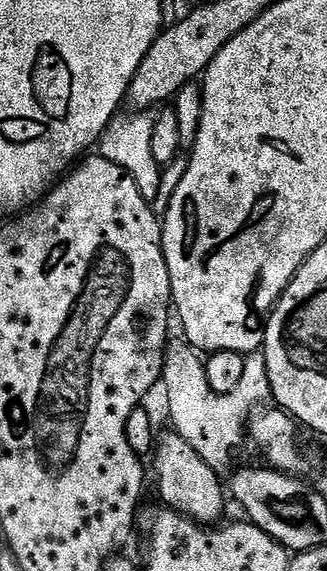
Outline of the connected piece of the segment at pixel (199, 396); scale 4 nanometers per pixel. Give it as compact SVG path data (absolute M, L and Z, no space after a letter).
M168 338L163 356L161 383L162 386L167 386L170 426L178 435L185 437L185 441L189 441L189 445L193 445L197 453L201 453L203 460L214 471L226 472L225 469L234 461L235 454L242 449L243 442L248 442L249 416L271 399L269 369L265 365L265 357L262 350L250 352L245 358L245 373L241 376L237 389L233 389L233 393L222 395L209 389L203 368L204 360L197 354L196 348L182 338L179 339Z

